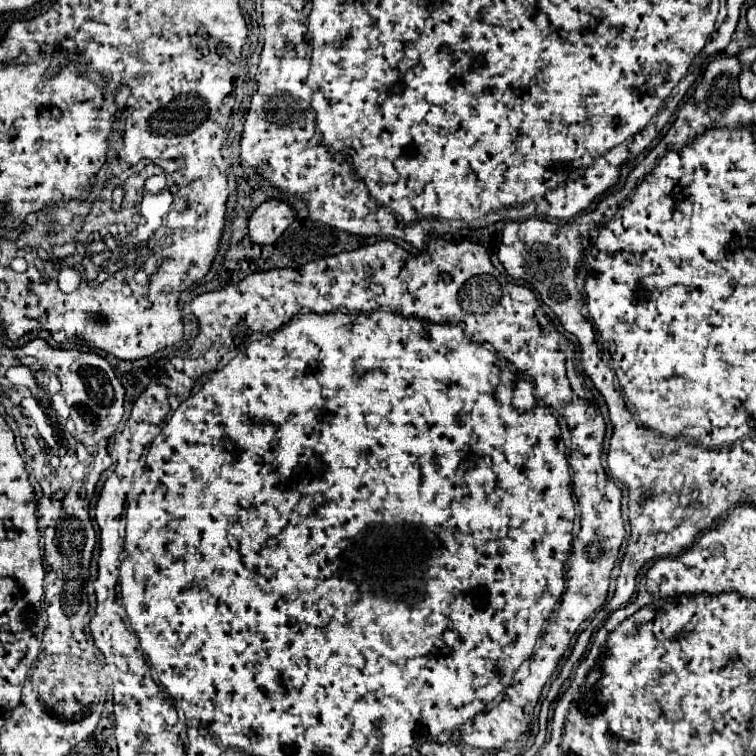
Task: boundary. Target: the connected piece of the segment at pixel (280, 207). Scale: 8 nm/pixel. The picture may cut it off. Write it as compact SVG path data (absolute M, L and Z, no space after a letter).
M264 201L248 219L248 235L254 245L272 245L294 221L294 209L284 201Z

